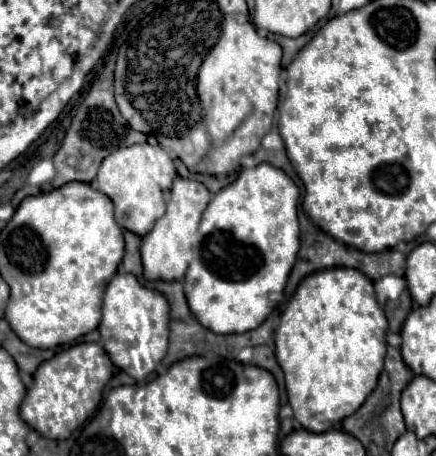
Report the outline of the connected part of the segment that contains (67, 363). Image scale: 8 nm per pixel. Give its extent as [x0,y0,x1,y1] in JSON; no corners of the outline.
[20,342,114,440]

